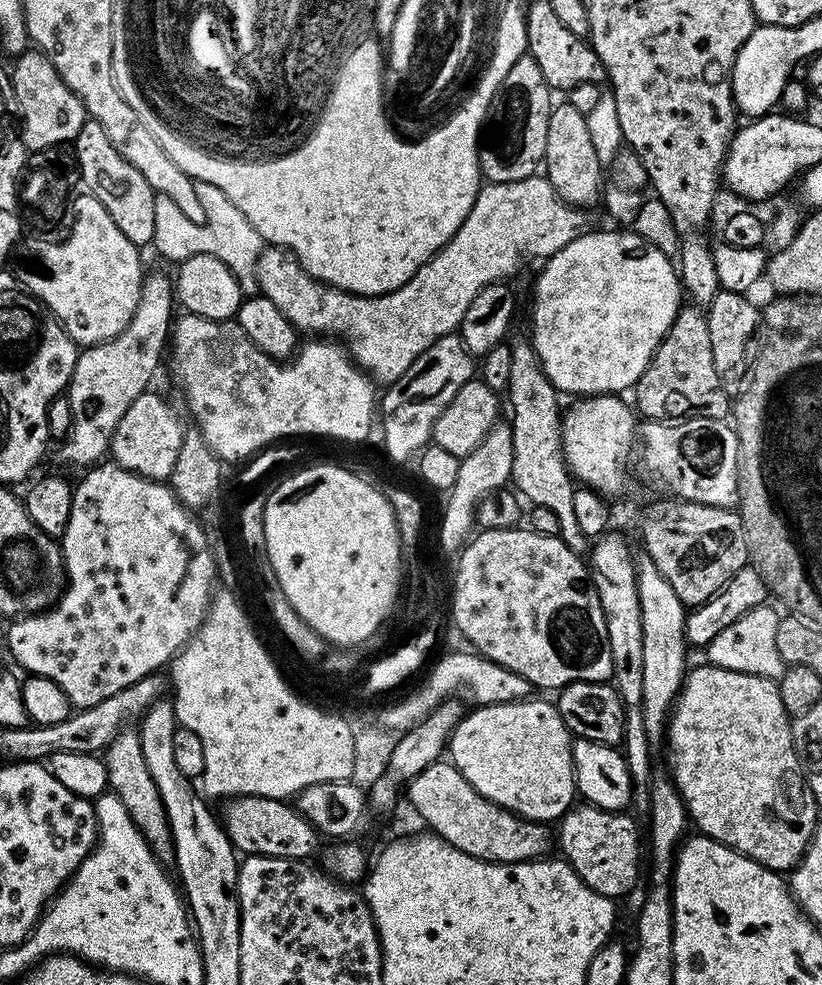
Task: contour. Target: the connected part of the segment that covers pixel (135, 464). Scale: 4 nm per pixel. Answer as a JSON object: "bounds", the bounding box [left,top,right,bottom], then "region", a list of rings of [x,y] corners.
{"bounds":[111,390,185,481],"region":[[[155,390],[146,391],[134,398],[134,402],[130,402],[130,410],[122,414],[122,422],[118,422],[112,435],[111,459],[147,480],[167,481],[178,458],[178,446],[182,446],[184,429],[185,425],[180,424],[175,410]]]}

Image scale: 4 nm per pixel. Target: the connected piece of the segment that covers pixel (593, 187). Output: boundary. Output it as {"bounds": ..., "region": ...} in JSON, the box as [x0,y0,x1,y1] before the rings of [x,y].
{"bounds":[542,102,605,210],"region":[[[567,102],[557,103],[550,114],[542,168],[546,179],[567,204],[588,210],[591,209],[591,204],[601,203],[602,189],[605,187],[604,172],[600,169],[603,168],[602,162],[594,150],[594,142],[590,142],[588,117],[585,113],[574,110],[574,106]]]}

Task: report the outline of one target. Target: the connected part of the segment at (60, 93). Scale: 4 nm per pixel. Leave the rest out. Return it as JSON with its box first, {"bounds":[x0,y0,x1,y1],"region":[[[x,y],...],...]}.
{"bounds":[10,50,86,153],"region":[[[25,50],[15,57],[16,65],[10,68],[12,89],[16,95],[15,103],[22,113],[22,127],[19,129],[20,141],[29,153],[44,152],[47,148],[58,148],[75,141],[78,130],[82,130],[86,113],[84,103],[62,82],[58,70],[48,57],[39,50]]]}

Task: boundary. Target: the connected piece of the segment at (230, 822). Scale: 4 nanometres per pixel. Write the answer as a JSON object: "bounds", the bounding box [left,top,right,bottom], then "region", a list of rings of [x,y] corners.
{"bounds":[222,796,322,861],"region":[[[234,796],[222,812],[222,823],[237,853],[307,861],[322,841],[321,833],[288,800],[265,796]]]}

